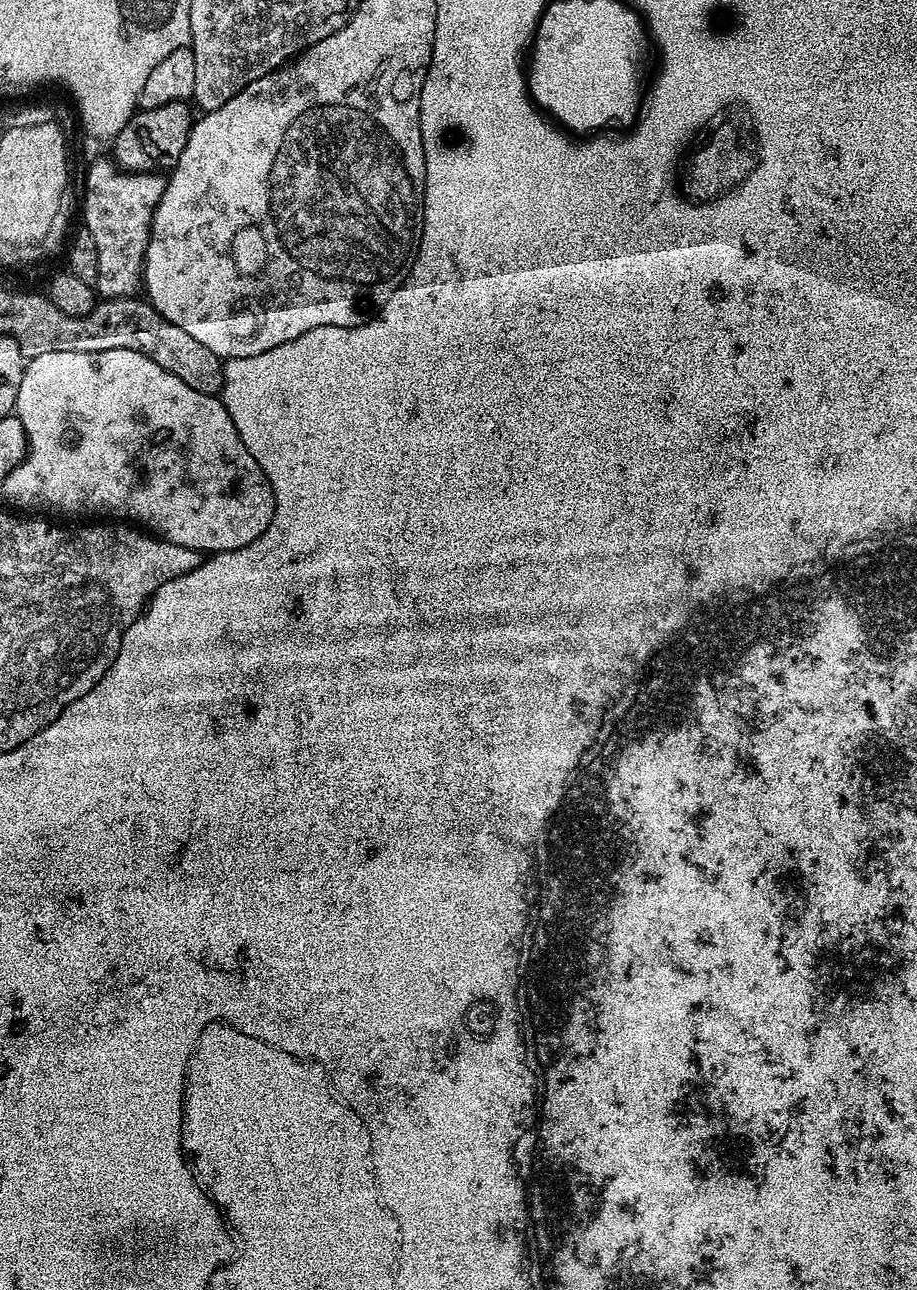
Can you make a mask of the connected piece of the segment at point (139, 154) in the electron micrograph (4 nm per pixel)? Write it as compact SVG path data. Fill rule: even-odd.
M179 100L170 102L166 106L158 106L154 110L137 111L111 141L110 147L113 152L111 155L115 163L119 164L125 172L160 174L175 168L176 160L182 154L182 150L186 150L188 135L191 134L194 123L193 109L188 107L185 101Z

